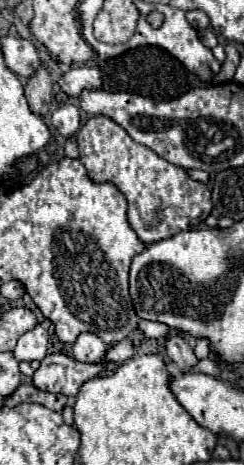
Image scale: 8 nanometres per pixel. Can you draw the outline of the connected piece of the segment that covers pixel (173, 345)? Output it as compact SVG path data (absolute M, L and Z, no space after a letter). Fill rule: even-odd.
M173 335L167 339L167 355L175 361L181 373L191 371L199 363L199 359L193 353L193 347L181 335Z

